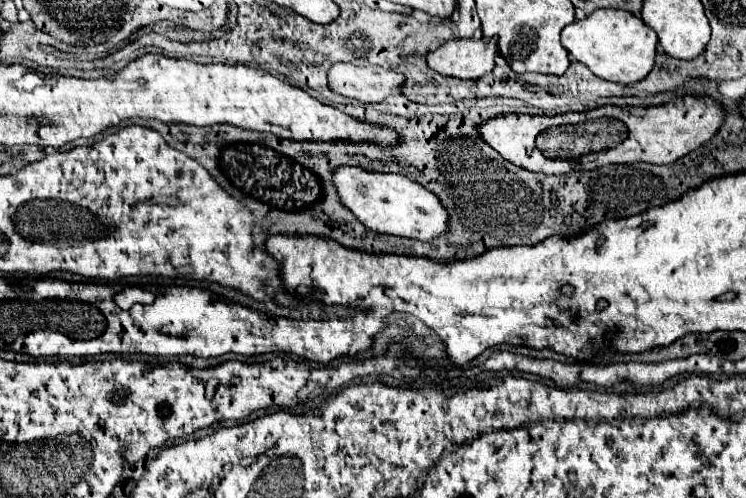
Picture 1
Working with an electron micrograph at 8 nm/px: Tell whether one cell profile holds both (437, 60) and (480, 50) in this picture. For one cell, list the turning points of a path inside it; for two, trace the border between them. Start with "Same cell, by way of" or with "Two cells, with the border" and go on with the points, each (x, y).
Same cell, by way of (444, 62), (462, 60)

